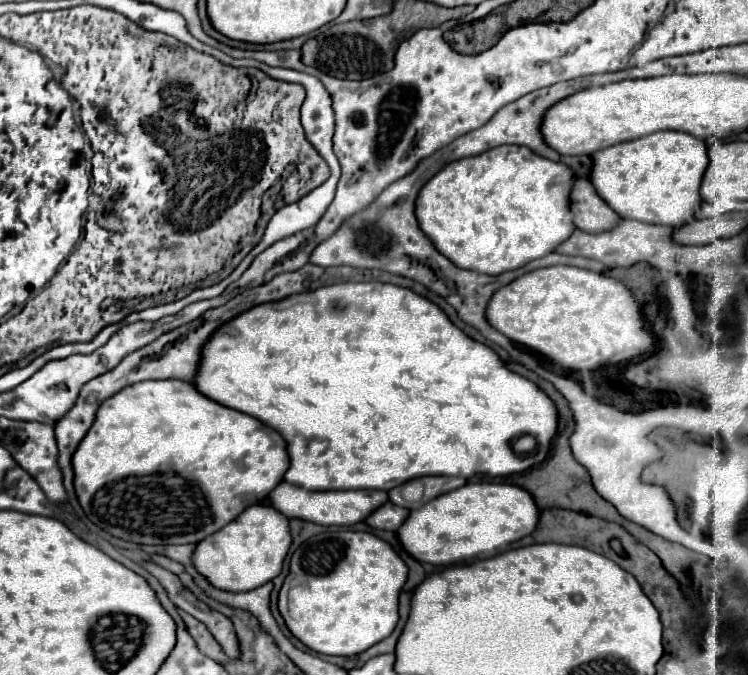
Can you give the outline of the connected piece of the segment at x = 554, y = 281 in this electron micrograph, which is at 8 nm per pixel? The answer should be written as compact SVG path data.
M550 266L524 274L492 296L486 318L510 340L570 370L598 370L656 348L656 338L646 330L634 294L616 278L576 266Z

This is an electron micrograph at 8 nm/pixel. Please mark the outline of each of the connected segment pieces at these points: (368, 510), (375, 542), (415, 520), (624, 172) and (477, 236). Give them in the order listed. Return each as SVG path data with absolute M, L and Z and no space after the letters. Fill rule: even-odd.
M280 482L270 492L270 504L288 518L302 518L322 526L348 526L366 520L376 508L388 502L388 492L382 490L336 490L336 492L310 492L288 482Z
M320 532L292 554L290 574L280 590L278 608L288 630L310 650L332 656L354 656L388 638L398 622L398 596L408 578L408 566L398 552L370 532Z
M490 482L464 484L462 488L442 494L412 510L410 518L398 530L398 538L404 550L418 562L450 566L478 558L532 534L538 524L538 516L540 510L534 498L520 486Z
M654 132L650 136L614 144L610 148L604 148L600 152L592 154L592 174L590 180L594 188L598 188L600 198L614 208L622 218L646 222L646 224L660 224L670 228L680 228L682 224L690 224L690 220L696 218L696 212L700 208L700 184L702 176L706 172L708 164L708 144L704 140L698 140L694 136L686 136L686 132Z
M498 146L478 156L446 164L418 194L416 218L434 246L458 268L502 274L554 252L560 242L570 238L570 232L574 232L574 220L570 220L570 188L574 186L574 176L574 170L566 164L546 160L528 148Z

